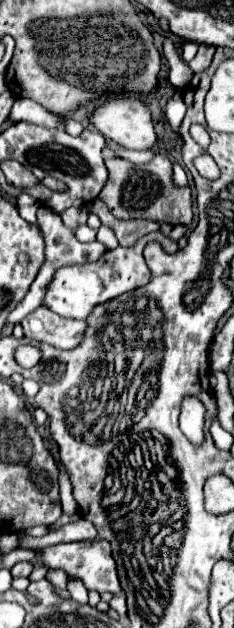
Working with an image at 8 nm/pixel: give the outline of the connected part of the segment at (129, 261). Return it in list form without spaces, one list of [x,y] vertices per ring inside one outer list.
[[[154,232],[154,234],[148,234],[148,236],[140,238],[130,248],[118,246],[114,250],[106,250],[100,256],[100,260],[96,260],[92,264],[62,266],[54,274],[54,280],[50,280],[50,288],[46,288],[46,300],[42,302],[42,306],[52,308],[52,312],[56,312],[60,316],[74,318],[74,320],[84,320],[96,304],[102,304],[102,302],[112,300],[112,298],[116,298],[124,292],[130,292],[130,290],[136,290],[136,288],[144,286],[150,280],[150,270],[146,268],[146,262],[142,258],[142,250],[148,242],[160,242],[164,252],[170,252],[170,254],[174,254],[178,250],[176,242],[162,236],[162,232]]]

